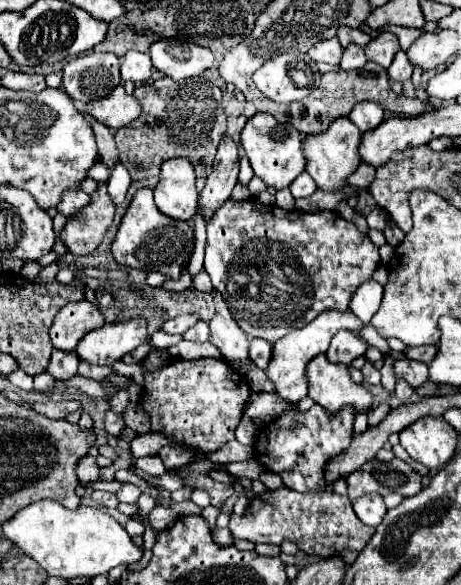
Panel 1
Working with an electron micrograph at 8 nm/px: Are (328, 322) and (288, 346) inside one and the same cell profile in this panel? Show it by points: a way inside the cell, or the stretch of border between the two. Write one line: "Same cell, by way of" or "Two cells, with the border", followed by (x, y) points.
Same cell, by way of (308, 333)

